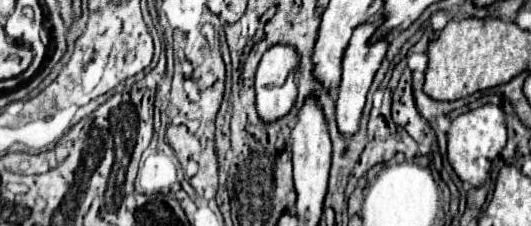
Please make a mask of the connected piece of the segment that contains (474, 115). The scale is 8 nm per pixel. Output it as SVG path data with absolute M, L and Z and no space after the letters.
M486 104L478 110L470 110L452 120L448 130L448 160L462 182L470 182L472 186L482 186L488 178L492 160L506 146L506 122L504 114L498 106Z

